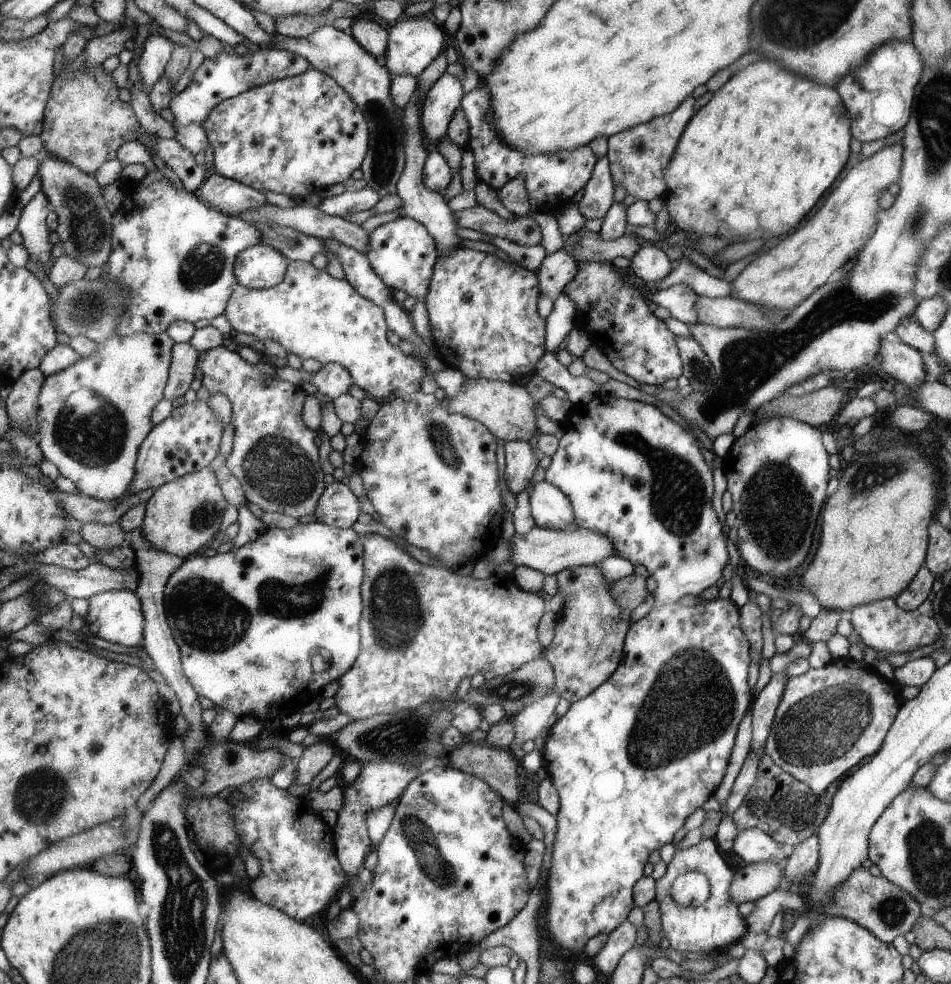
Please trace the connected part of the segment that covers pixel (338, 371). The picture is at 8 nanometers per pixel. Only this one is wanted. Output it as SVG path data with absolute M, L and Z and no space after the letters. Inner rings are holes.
M336 362L328 363L317 372L313 372L312 378L307 383L310 390L330 397L332 401L342 394L349 393L352 386L352 376L346 368L342 368Z

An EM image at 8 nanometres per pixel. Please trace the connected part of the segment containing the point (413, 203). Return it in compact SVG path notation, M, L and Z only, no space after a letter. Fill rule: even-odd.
M418 89L414 92L411 102L404 108L404 118L402 122L406 126L406 157L408 162L405 166L405 172L401 176L400 182L397 184L397 194L402 199L402 208L404 208L403 217L409 217L413 220L418 220L421 224L426 226L426 229L437 238L437 246L439 256L448 254L450 250L461 246L462 238L458 236L458 224L456 218L452 218L452 210L448 207L446 200L444 200L443 192L434 192L430 188L426 188L423 178L423 169L428 152L422 144L422 134L420 134L420 100L418 100Z

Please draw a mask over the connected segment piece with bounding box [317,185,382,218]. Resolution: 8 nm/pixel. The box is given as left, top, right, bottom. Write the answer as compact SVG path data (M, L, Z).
M365 186L362 190L349 190L334 196L333 198L323 199L317 208L328 215L335 215L344 218L347 214L358 213L372 209L382 196L376 188Z

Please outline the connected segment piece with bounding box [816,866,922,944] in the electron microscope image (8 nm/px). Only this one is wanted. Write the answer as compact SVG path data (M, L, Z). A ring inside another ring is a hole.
M863 866L854 871L834 892L829 904L818 906L816 910L827 917L848 918L869 929L874 936L887 944L891 944L897 936L913 931L914 924L917 924L922 915L921 905L905 889L898 888L885 877L868 874Z

